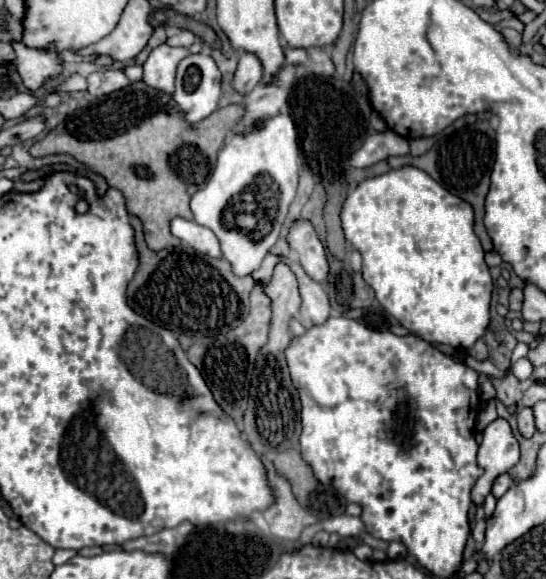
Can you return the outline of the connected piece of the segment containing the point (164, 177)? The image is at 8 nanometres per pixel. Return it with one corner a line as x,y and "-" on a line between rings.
135,82
67,116
43,140
35,142
29,154
35,158
69,154
103,176
111,188
123,192
127,212
143,222
147,246
163,250
179,246
179,240
169,232
169,220
173,216
193,220
193,214
187,214
187,200
205,184
229,128
243,114
243,106
231,104
217,108
203,122
189,124
177,112
177,104
169,94
149,88
145,82

